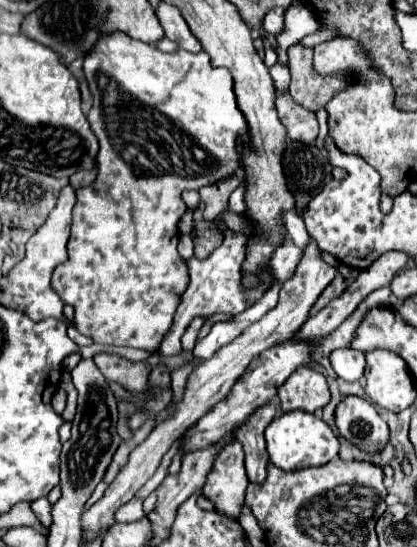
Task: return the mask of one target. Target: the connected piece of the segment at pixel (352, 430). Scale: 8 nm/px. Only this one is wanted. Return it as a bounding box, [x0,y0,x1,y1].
[335,398,389,454]

